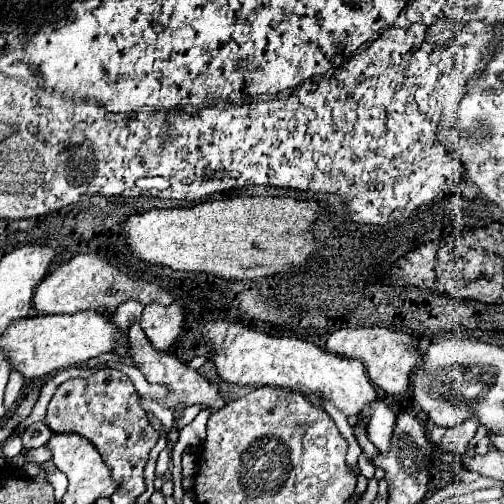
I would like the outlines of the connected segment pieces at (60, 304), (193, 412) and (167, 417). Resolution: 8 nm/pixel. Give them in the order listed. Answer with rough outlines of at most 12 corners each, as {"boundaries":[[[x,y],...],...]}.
{"boundaries":[[[99,252],[77,254],[35,290],[37,314],[113,312],[127,298],[172,294],[123,274]],[[200,405],[188,407],[174,424],[181,430],[195,419]],[[143,400],[143,408],[159,418],[165,432],[173,426],[169,408]]]}

